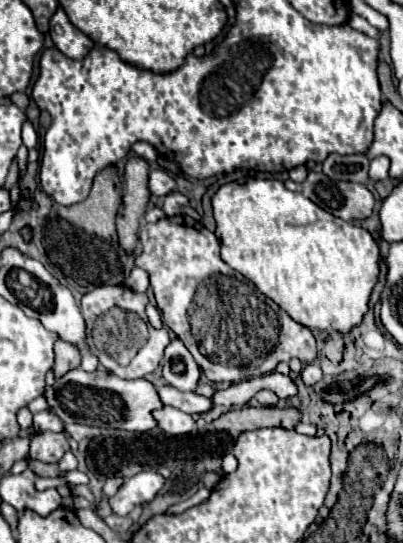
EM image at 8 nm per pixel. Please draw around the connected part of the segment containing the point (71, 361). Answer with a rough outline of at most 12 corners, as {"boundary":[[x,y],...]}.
{"boundary":[[58,339],[54,345],[56,379],[80,367],[76,345]]}

